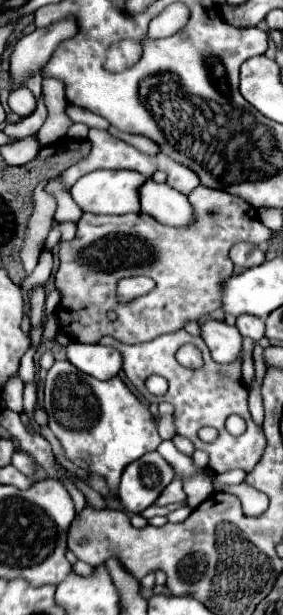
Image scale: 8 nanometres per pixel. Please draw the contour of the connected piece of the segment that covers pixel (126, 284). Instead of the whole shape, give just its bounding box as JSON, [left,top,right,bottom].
[117,276,155,301]

